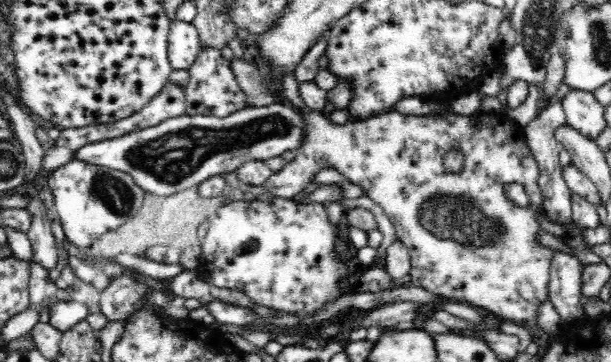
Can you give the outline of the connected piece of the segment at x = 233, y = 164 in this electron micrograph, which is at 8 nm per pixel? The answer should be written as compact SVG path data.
M276 102L263 107L249 105L222 118L199 113L172 117L159 125L84 145L76 151L76 158L127 173L145 193L168 196L209 177L235 172L246 161L282 156L302 144L305 130L304 117L297 109Z

